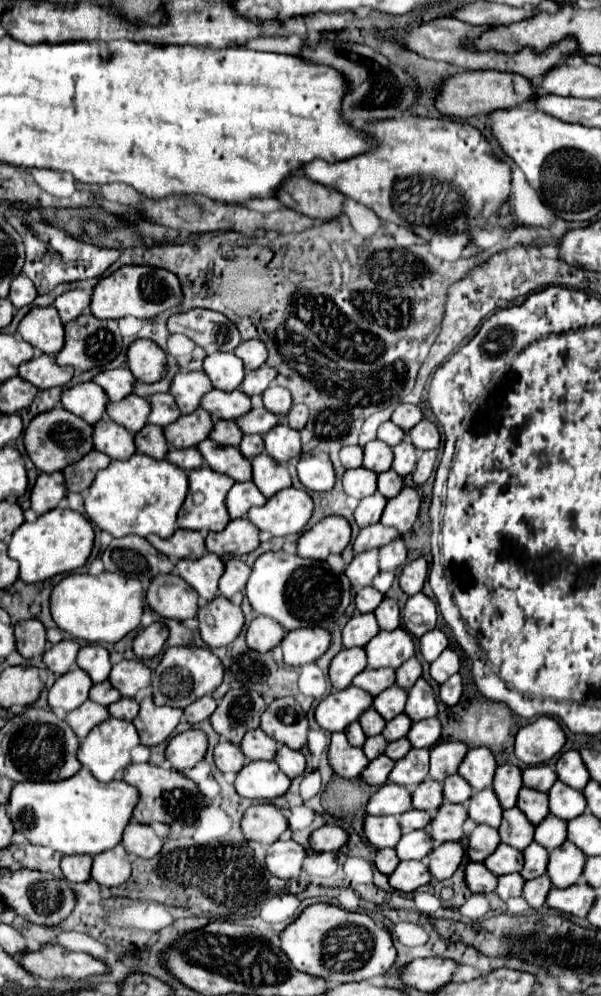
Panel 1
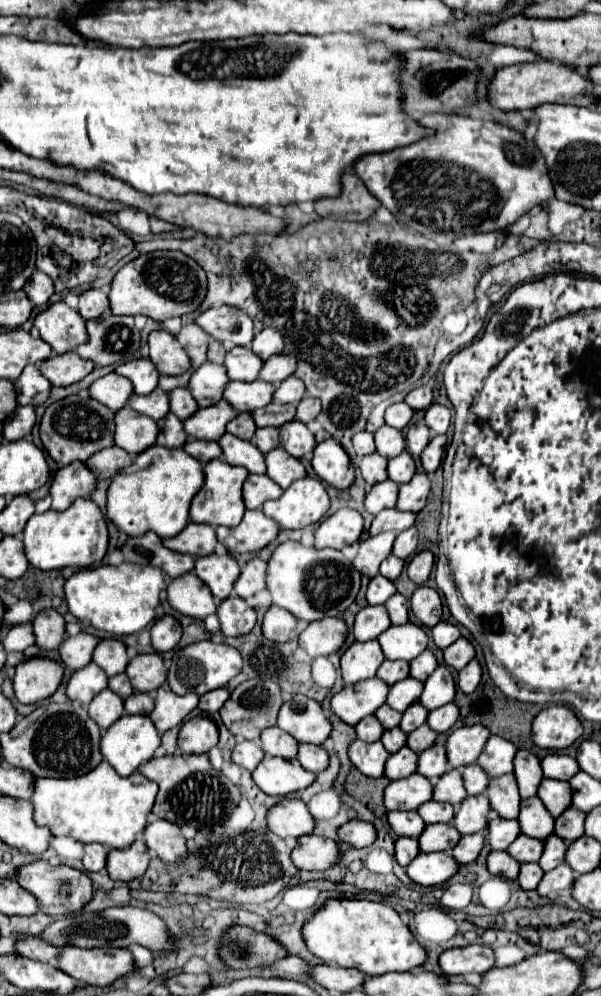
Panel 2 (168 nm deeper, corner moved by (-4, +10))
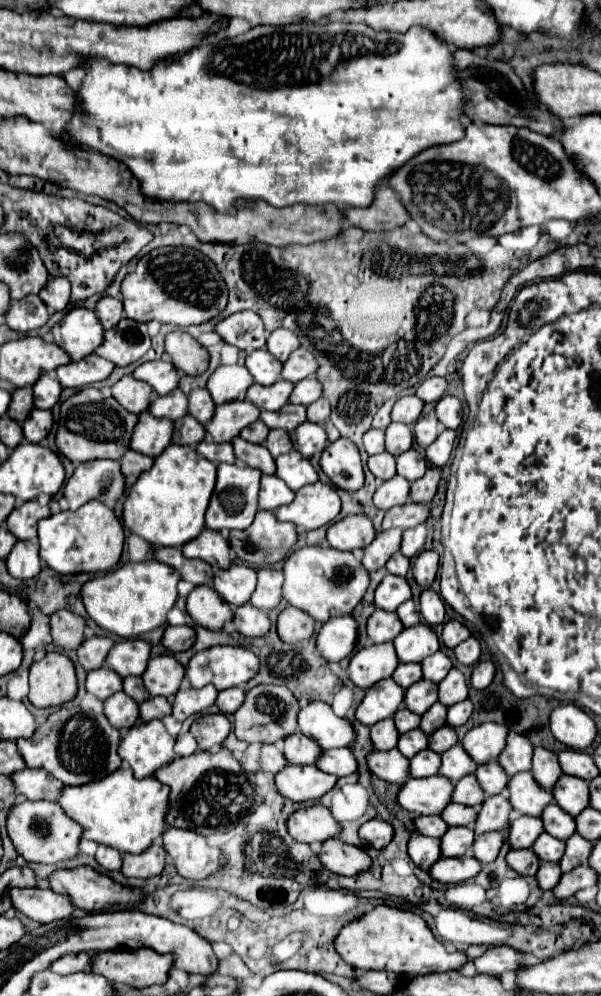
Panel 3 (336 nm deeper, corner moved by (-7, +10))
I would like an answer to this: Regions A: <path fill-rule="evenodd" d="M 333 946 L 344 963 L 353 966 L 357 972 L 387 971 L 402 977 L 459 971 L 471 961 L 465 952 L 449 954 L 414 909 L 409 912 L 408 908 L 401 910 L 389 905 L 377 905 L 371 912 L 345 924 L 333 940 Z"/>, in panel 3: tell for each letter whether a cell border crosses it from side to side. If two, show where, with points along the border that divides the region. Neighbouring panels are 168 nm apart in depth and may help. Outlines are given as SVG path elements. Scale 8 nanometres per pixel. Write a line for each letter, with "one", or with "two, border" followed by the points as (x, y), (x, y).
A: one

